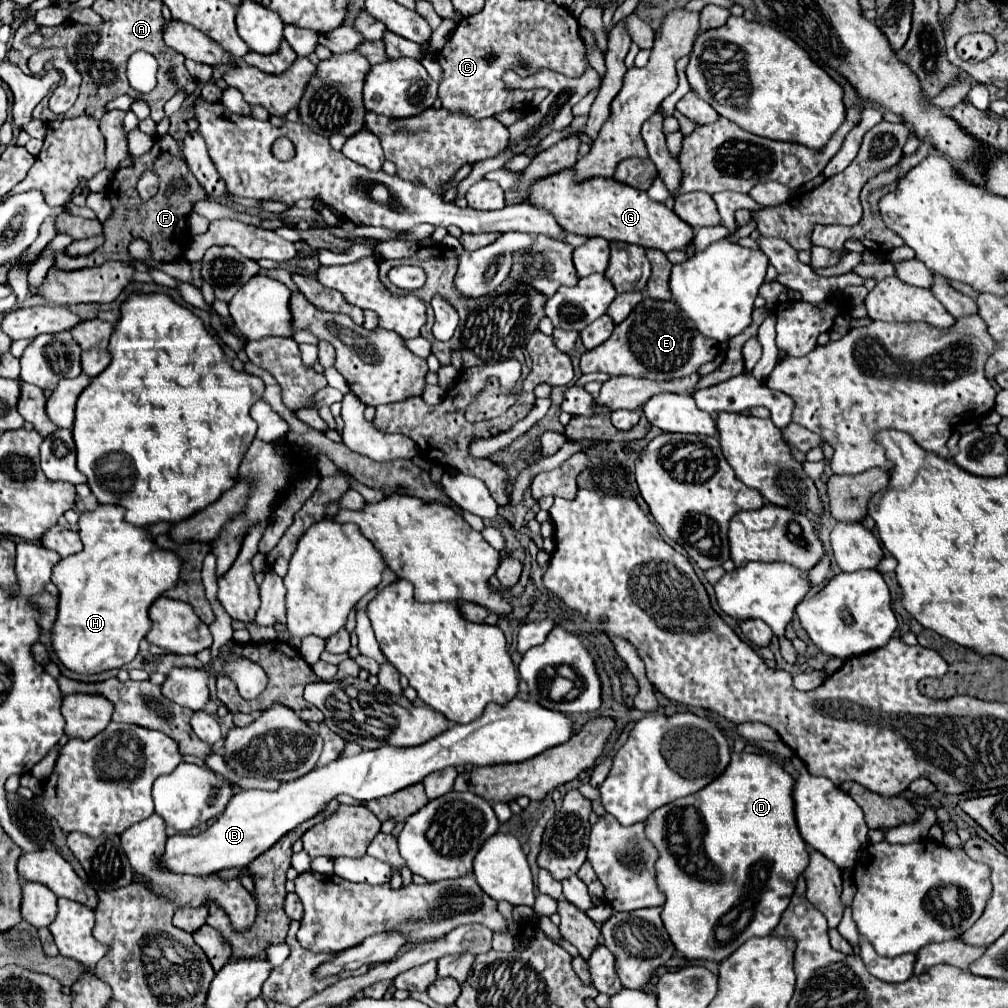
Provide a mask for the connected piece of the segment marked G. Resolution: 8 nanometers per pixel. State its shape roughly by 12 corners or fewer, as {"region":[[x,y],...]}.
{"region":[[574,168],[536,180],[526,202],[564,232],[688,250],[664,204]]}

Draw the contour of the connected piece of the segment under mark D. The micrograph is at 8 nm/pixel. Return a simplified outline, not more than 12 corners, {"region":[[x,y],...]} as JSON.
{"region":[[732,752],[656,808],[662,920],[686,958],[768,936],[808,864],[794,778]]}

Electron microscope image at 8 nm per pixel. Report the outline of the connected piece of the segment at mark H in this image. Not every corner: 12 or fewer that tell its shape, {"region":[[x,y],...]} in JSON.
{"region":[[124,508],[82,512],[54,568],[52,644],[82,674],[134,660],[180,580]]}

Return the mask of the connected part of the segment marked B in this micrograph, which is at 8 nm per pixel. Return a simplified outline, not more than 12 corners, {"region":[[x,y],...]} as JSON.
{"region":[[538,702],[488,704],[412,748],[242,790],[160,866],[244,868],[338,794],[374,800],[448,766],[522,762],[572,734]]}

